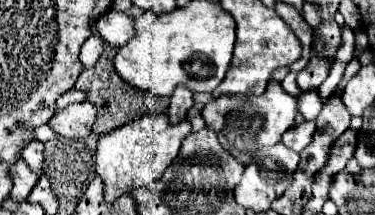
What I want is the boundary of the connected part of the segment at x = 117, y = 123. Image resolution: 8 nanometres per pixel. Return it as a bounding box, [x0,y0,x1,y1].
[76,43,170,137]

